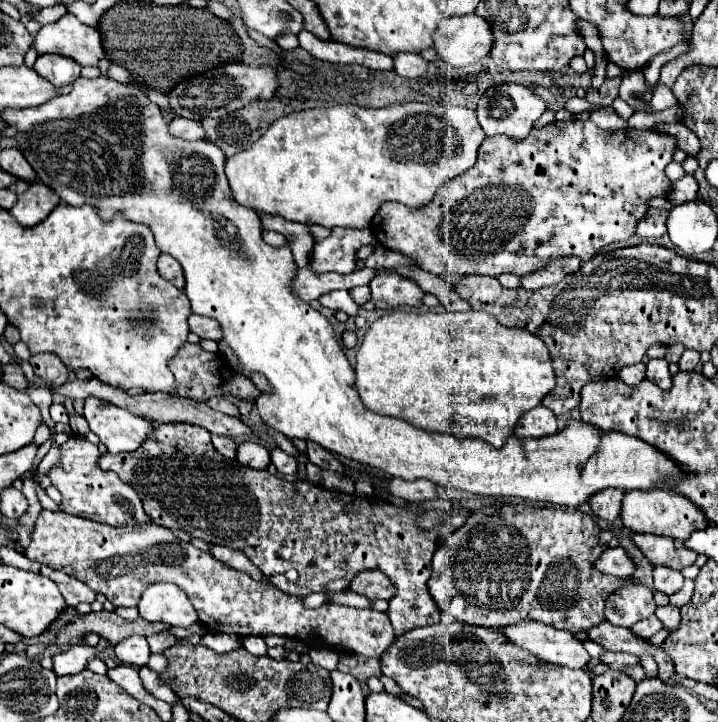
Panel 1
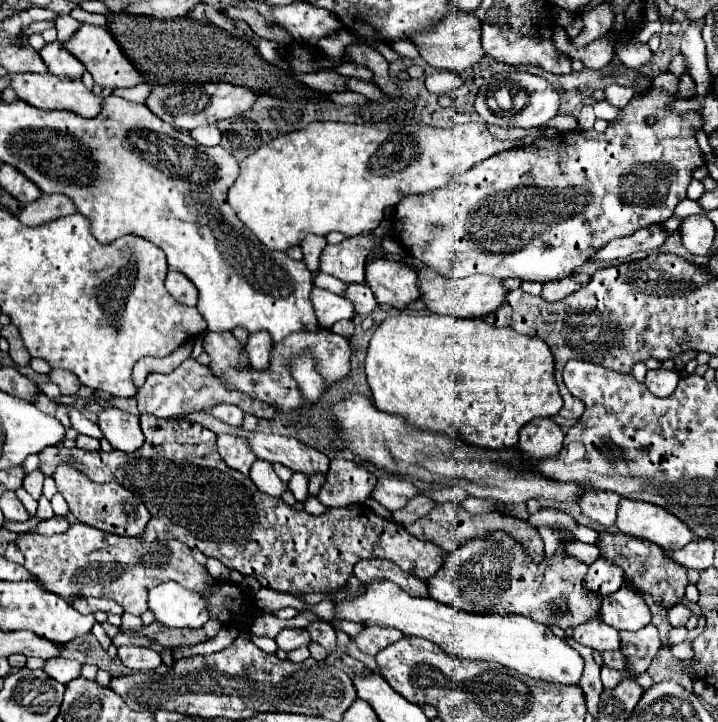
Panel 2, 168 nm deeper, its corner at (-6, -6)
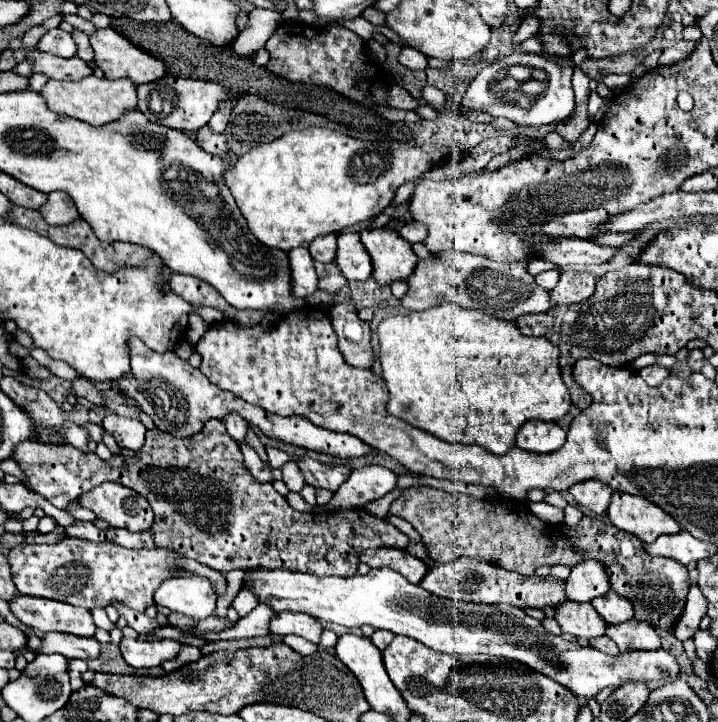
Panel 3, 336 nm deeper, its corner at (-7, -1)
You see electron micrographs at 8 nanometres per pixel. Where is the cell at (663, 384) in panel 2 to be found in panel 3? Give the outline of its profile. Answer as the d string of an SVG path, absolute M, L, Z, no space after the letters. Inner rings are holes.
M652 364L652 366L646 366L646 368L640 370L640 376L642 376L642 378L646 380L646 384L650 384L650 386L658 386L668 374L670 374L670 370L664 368L664 366L660 366L660 364Z

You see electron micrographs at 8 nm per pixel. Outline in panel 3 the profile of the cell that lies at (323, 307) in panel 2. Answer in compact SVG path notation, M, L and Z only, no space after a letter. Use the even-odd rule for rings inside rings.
M296 248L288 252L290 266L292 266L292 288L296 290L296 296L310 296L318 290L318 278L316 270L310 258L308 248Z

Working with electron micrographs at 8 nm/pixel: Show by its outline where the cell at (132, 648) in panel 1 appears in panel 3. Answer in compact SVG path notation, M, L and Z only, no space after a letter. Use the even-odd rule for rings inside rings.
M122 638L120 652L134 668L152 668L178 654L180 642L176 640L132 640Z

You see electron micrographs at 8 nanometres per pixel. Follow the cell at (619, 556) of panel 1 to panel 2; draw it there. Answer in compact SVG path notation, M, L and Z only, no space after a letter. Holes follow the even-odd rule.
M599 557L593 565L589 565L587 575L583 577L583 587L603 597L611 595L621 585L623 585L623 569L603 557Z

